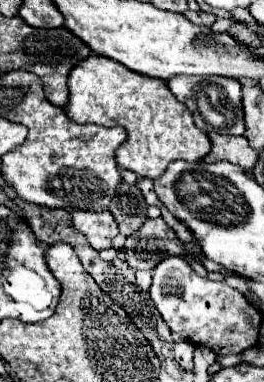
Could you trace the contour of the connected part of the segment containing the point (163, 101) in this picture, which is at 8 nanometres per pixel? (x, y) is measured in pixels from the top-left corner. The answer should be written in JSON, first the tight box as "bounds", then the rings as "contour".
{"bounds":[64,55,210,179],"contour":[[[90,55],[88,59],[80,61],[72,71],[68,73],[68,103],[64,107],[66,115],[76,123],[96,123],[96,125],[122,125],[126,129],[126,141],[116,151],[116,161],[120,167],[134,171],[138,177],[150,177],[156,179],[164,173],[168,163],[182,159],[182,161],[200,161],[210,151],[210,139],[208,135],[194,125],[192,113],[184,103],[180,103],[170,91],[168,85],[154,77],[136,75],[134,71],[128,71],[126,67],[120,67],[120,63],[112,63],[112,59],[102,55]]]}

